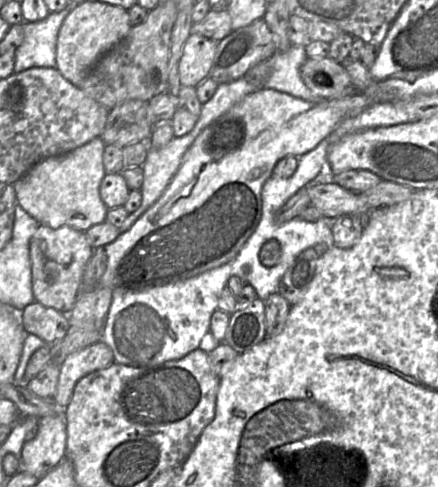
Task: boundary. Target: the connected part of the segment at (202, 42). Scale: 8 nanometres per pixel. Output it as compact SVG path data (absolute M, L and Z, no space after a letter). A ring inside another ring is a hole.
M190 34L178 62L181 86L197 87L207 77L213 64L218 42L200 34Z

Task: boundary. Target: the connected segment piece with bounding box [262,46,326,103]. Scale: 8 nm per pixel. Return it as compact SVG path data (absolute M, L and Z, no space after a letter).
M291 46L289 50L285 52L275 52L272 56L273 71L262 87L283 92L293 97L297 97L313 103L326 101L316 97L305 85L301 78L300 69L307 58L308 56L305 52L305 47L303 46Z

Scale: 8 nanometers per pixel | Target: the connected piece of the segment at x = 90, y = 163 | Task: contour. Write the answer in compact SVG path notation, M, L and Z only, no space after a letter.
M96 137L71 152L41 160L12 184L15 189L17 203L39 224L51 228L70 227L85 232L91 226L106 221L108 208L100 197L100 184L106 175L103 165L105 146L103 140Z

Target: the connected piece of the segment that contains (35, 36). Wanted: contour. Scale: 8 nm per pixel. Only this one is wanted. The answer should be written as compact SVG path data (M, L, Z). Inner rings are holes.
M72 7L50 13L38 22L22 22L24 40L15 53L14 73L33 67L56 68L58 34Z

